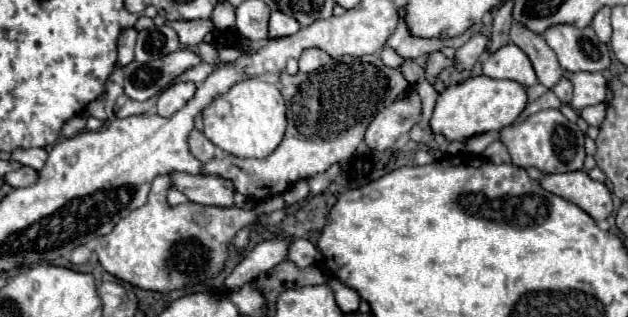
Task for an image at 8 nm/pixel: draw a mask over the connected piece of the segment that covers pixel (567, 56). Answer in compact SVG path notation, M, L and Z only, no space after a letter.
M555 24L543 32L543 40L567 72L603 72L611 64L609 48L599 42L591 26L575 28L571 24Z

